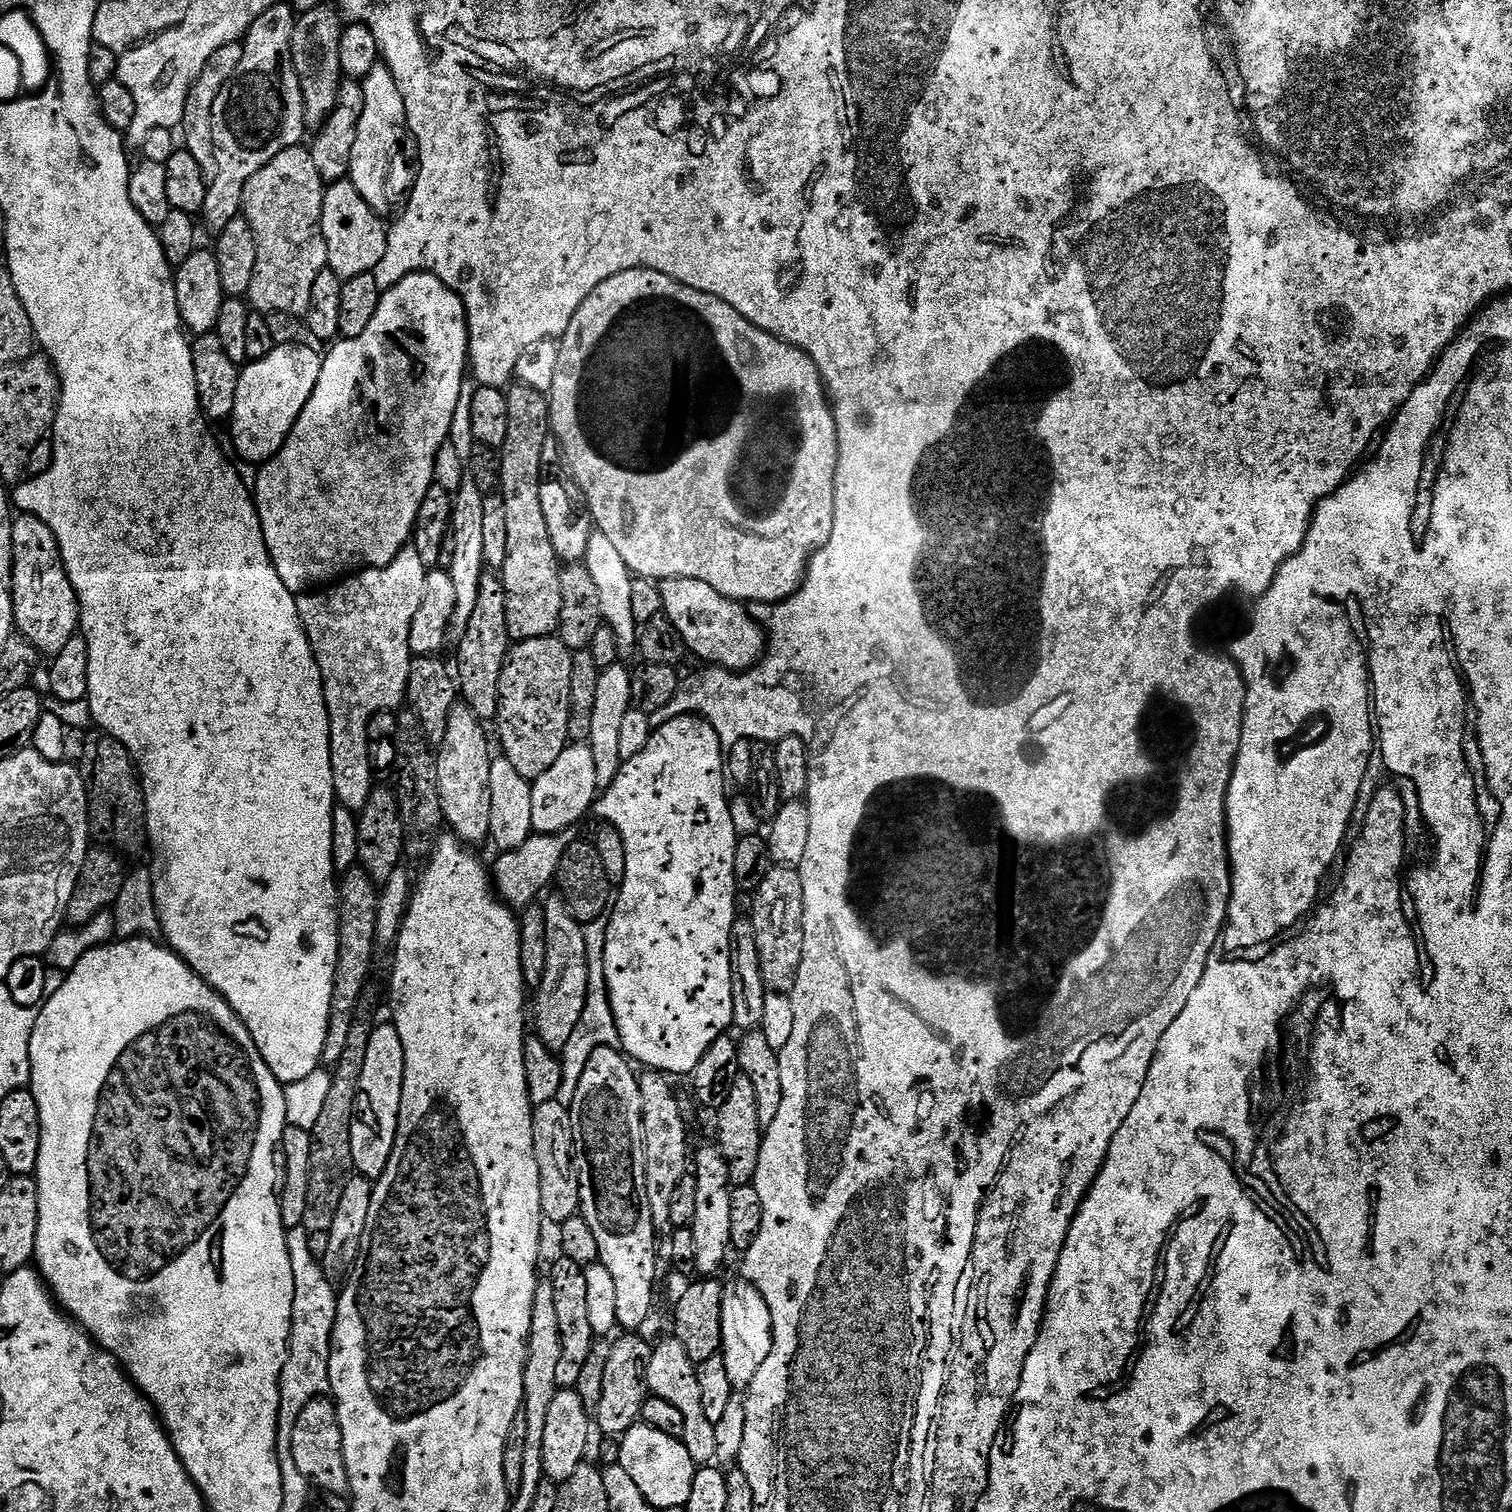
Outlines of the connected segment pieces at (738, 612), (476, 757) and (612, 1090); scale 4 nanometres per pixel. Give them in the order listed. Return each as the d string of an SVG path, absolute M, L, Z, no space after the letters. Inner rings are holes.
M694 578L662 580L659 581L659 585L664 603L663 615L668 616L670 622L674 622L674 626L678 626L678 634L682 634L688 651L693 657L696 655L700 660L708 660L704 662L709 665L733 672L743 672L763 657L766 651L766 633L741 601L726 598L718 594L714 586L706 586L706 582L698 582Z
M458 702L450 710L450 722L446 722L446 738L438 746L436 765L438 766L438 790L444 811L444 824L454 833L457 840L465 845L480 844L489 839L490 830L490 766L494 753L488 749L485 725L474 714L474 710L463 702Z
M615 1047L599 1048L590 1054L590 1062L586 1062L586 1070L582 1070L582 1078L578 1078L578 1090L574 1093L574 1102L571 1106L572 1125L576 1135L580 1160L580 1210L579 1215L583 1216L594 1232L594 1239L598 1242L600 1251L599 1263L610 1270L610 1278L614 1278L614 1290L618 1294L618 1318L617 1325L624 1330L640 1330L648 1320L652 1312L652 1291L656 1288L656 1239L658 1233L652 1225L650 1214L650 1202L646 1198L646 1162L644 1161L644 1127L642 1126L642 1094L640 1093L640 1081L637 1073L632 1073L633 1065L629 1057L623 1051Z

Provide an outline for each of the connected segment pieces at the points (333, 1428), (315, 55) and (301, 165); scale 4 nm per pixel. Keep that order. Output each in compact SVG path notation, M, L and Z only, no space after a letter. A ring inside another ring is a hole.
M317 1398L310 1401L298 1416L298 1422L294 1422L292 1464L298 1466L299 1472L313 1489L321 1488L319 1491L329 1496L349 1495L342 1430L338 1422L336 1405L331 1399Z
M321 2L316 8L301 11L296 25L292 28L290 50L294 70L302 86L304 123L309 129L319 130L328 121L338 102L342 79L342 61L338 59L338 46L342 42L344 30L341 13L328 2Z
M297 146L282 150L278 158L270 158L244 187L242 215L250 222L254 242L258 246L258 262L254 265L254 278L250 282L246 300L257 313L294 314L303 317L310 306L310 290L318 274L328 267L326 238L322 234L322 202L326 182L314 167L314 158L307 147Z

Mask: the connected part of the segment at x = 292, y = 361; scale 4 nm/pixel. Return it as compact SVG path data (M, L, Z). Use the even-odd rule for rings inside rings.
M304 343L278 344L266 358L245 363L240 368L238 394L230 417L232 444L237 454L253 466L274 459L278 450L282 450L290 430L294 430L294 422L298 422L306 402L310 402L314 386L318 386L318 374L324 362L311 343Z

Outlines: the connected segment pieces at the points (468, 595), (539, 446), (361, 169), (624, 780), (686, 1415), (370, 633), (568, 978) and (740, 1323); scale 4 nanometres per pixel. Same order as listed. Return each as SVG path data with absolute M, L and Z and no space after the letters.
M471 474L462 478L462 486L454 493L452 502L452 526L450 529L450 571L454 578L454 590L458 590L458 602L454 606L454 618L450 629L453 637L466 634L466 626L470 622L470 614L474 614L474 606L478 603L478 586L483 578L486 565L482 554L482 510L485 493L481 492L478 482L474 482Z
M516 382L507 389L508 401L506 402L506 410L510 414L510 426L506 429L506 442L504 447L499 449L500 457L500 486L498 493L506 504L506 562L502 569L502 579L504 581L504 593L506 594L506 626L508 627L509 641L519 642L521 640L529 640L530 638L542 638L543 636L553 635L560 627L560 619L562 618L562 582L560 581L560 569L562 561L554 550L554 542L550 542L550 530L546 530L546 517L542 512L542 499L539 494L542 477L540 471L545 471L543 462L543 446L550 439L550 421L552 419L552 405L549 397L543 392L534 390L530 386Z
M377 62L362 83L362 122L358 122L358 138L354 138L354 154L347 179L352 181L354 190L366 198L366 206L370 206L370 210L384 214L388 208L388 171L392 168L392 151L400 140L400 128L402 132L408 122L406 106L402 102L398 82L394 82L394 74L390 74L387 64Z
M689 714L674 718L661 728L655 729L644 749L638 754L634 754L634 758L621 763L614 782L609 788L603 789L599 793L594 805L595 815L600 815L601 821L617 828L626 850L625 880L615 893L614 907L608 916L606 950L604 951L606 986L620 1035L619 1047L637 1065L639 1065L638 1063L644 1064L640 1066L648 1070L663 1072L672 1078L675 1076L691 1077L710 1046L733 1027L732 927L736 925L738 919L738 913L736 913L738 889L736 887L736 871L734 870L734 850L738 835L735 832L734 823L731 822L729 797L724 797L724 780L726 784L726 752L720 747L720 735L703 716Z
M675 1338L664 1340L652 1349L652 1357L649 1360L648 1368L648 1390L652 1396L662 1398L670 1402L682 1413L684 1423L684 1435L682 1437L684 1445L690 1450L690 1458L698 1466L708 1466L715 1461L714 1454L714 1430L716 1426L706 1418L705 1411L702 1410L701 1387L698 1386L697 1365L692 1363L690 1354L686 1354L686 1346Z
M405 546L398 558L394 558L394 562L384 568L366 568L331 586L296 596L300 621L308 635L312 656L318 662L322 674L324 697L330 714L330 758L334 770L334 790L337 801L343 807L353 810L364 808L366 798L370 798L374 787L373 749L368 739L370 722L378 713L396 712L401 707L399 704L405 703L410 666L414 659L410 650L410 626L414 626L414 614L418 614L418 606L422 606L429 571L422 558L418 558L418 550Z
M552 895L542 904L546 918L546 974L542 976L542 986L534 992L534 1032L552 1053L560 1054L563 1053L566 1042L570 1042L570 1037L574 1035L574 1026L578 1026L578 1018L582 1018L582 1006L586 1006L588 959L584 937L585 925L568 909L568 903L563 898Z
M743 1286L737 1294L725 1293L722 1308L722 1338L720 1355L724 1360L728 1380L733 1389L747 1389L754 1375L773 1349L773 1319L766 1300L751 1286Z

